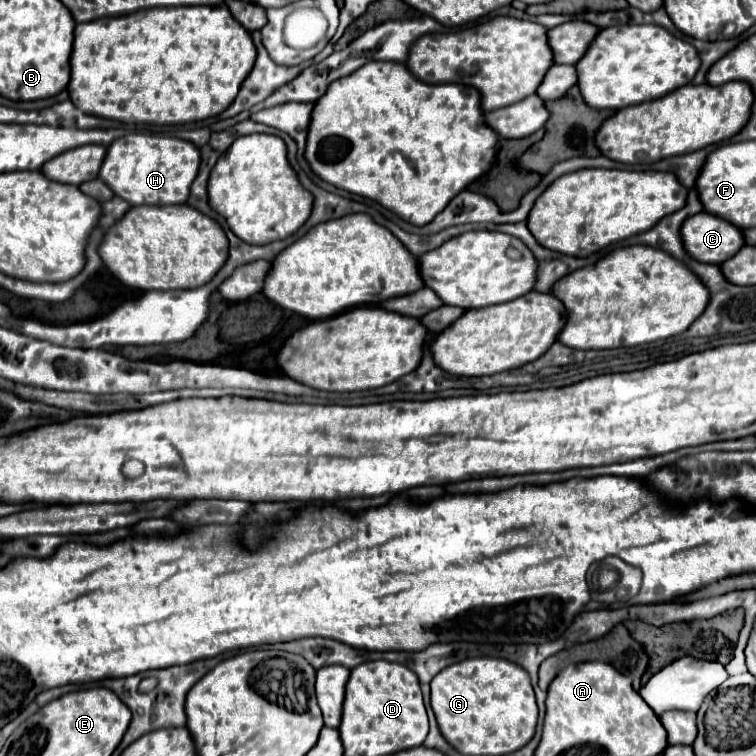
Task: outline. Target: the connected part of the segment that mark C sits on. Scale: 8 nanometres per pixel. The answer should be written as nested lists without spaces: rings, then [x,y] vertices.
[[[699,212],[687,218],[681,228],[681,236],[687,252],[707,264],[723,264],[745,244],[743,228],[737,228],[709,212]]]

